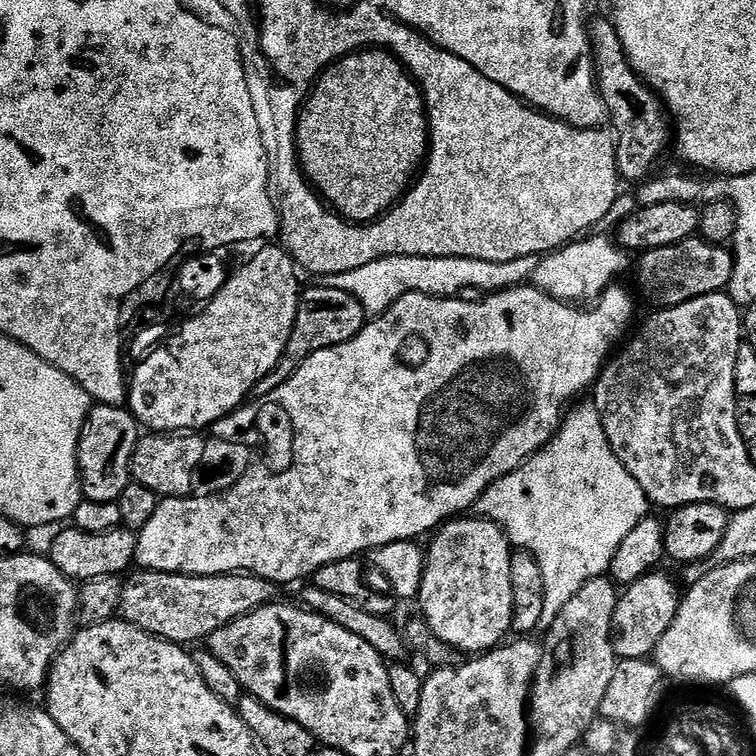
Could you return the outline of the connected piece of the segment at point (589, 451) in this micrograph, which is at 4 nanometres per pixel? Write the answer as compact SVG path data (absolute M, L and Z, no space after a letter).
M577 403L564 416L560 428L545 448L538 449L525 464L510 474L498 478L498 482L491 484L474 505L483 519L492 520L504 529L509 544L531 552L538 566L542 566L546 602L543 603L539 627L544 630L552 625L562 606L566 606L566 602L570 602L570 598L574 598L586 582L607 573L614 550L622 546L626 534L630 534L630 530L634 530L634 526L638 526L638 522L642 522L650 512L648 495L638 482L634 482L630 470L618 462L595 403L584 403Z

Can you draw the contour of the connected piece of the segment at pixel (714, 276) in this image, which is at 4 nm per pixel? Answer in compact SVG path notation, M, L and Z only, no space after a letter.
M699 238L650 250L637 260L634 264L636 284L640 287L641 294L653 304L651 307L656 310L682 306L682 302L690 302L706 294L725 291L736 265L736 257L727 247L710 244Z

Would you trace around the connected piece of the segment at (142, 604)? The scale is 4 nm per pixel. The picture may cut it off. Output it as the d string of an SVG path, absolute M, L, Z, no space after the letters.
M136 570L120 585L119 619L126 624L156 636L160 640L168 640L171 644L189 646L195 640L207 641L214 630L222 630L230 622L258 610L262 606L273 603L277 599L277 585L261 576L251 574L229 574L226 576L181 576L179 572L150 572Z

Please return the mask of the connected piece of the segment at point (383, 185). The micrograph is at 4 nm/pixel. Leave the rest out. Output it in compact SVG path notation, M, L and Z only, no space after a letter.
M357 50L349 55L340 57L336 63L328 65L320 73L315 83L311 85L306 99L308 101L301 106L300 117L296 120L296 128L294 127L294 143L296 145L298 167L304 173L305 180L319 193L324 203L333 212L343 216L345 220L358 224L367 224L371 221L379 220L408 191L410 181L417 175L418 169L426 159L428 150L428 117L424 106L424 98L416 81L412 79L404 65L387 51Z

